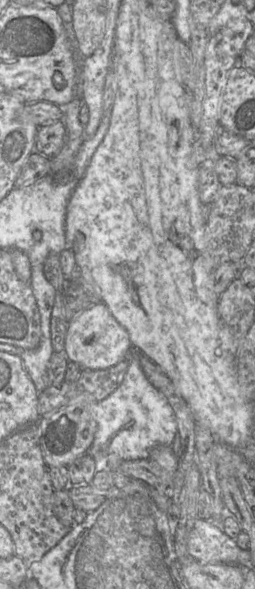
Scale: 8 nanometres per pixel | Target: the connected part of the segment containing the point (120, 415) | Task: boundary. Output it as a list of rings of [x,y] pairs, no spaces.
[[[130,351],[128,368],[119,387],[96,403],[96,421],[97,430],[88,453],[97,461],[107,455],[116,455],[122,460],[146,459],[155,446],[171,446],[177,434],[172,407],[147,380],[133,351]]]

